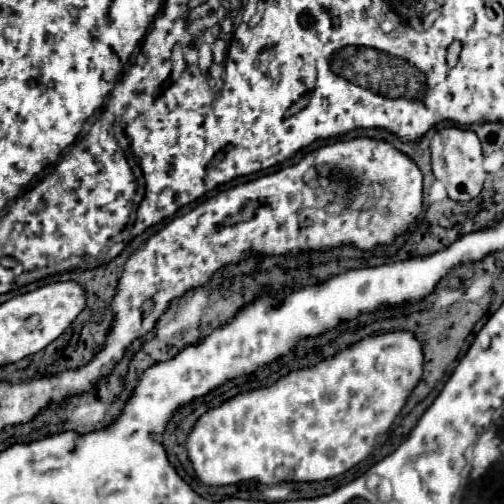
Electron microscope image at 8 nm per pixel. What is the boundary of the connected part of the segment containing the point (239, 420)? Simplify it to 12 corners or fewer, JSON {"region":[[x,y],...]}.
{"region":[[389,330],[207,410],[197,478],[319,482],[365,460],[423,374]]}

